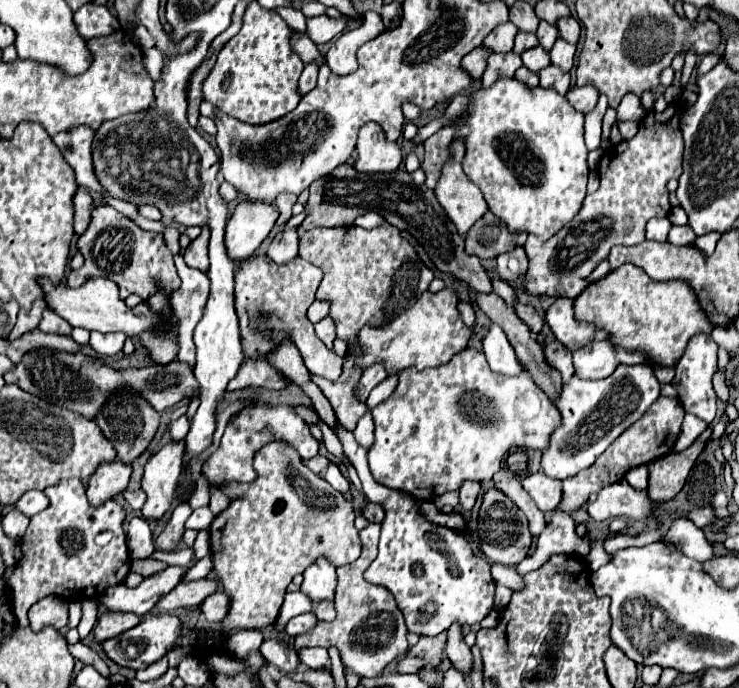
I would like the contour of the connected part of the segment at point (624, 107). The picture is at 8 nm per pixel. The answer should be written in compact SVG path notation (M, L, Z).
M626 93L626 97L618 105L618 119L622 121L642 121L646 115L642 101L634 93Z

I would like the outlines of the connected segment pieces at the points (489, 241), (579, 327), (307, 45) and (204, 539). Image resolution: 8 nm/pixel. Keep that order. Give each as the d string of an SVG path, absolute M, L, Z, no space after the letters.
M486 213L466 235L466 251L480 257L490 259L500 253L510 251L516 245L518 233L510 233L494 213Z
M554 301L546 311L546 321L556 338L571 351L575 351L593 341L598 327L588 325L586 321L578 321L572 309L572 301Z
M292 31L292 35L290 35L290 45L292 45L292 49L300 55L300 59L302 59L304 63L318 61L318 65L322 65L322 61L324 61L324 59L320 57L320 53L318 53L318 49L316 49L314 41L310 41L310 39L306 37L306 33Z
M198 531L198 537L196 537L196 543L194 543L194 553L196 553L196 559L202 559L206 555L210 555L210 543L208 543L208 531Z

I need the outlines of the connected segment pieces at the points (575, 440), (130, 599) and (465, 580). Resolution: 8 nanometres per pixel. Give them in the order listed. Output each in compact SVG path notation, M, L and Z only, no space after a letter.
M618 365L610 377L598 381L580 381L572 377L570 383L562 387L560 399L556 401L562 413L562 427L552 433L550 447L542 451L544 473L564 481L592 467L608 445L626 431L632 421L638 421L642 411L648 411L658 397L660 383L650 365Z
M168 567L162 573L156 573L148 579L144 579L138 587L126 587L122 585L114 585L106 591L106 595L100 597L100 601L104 603L104 607L108 611L122 611L122 613L136 613L136 615L144 615L150 609L154 609L156 601L168 593L170 589L174 589L178 585L178 581L184 575L184 567Z
M336 421L336 435L344 445L344 453L354 463L362 481L362 491L372 503L380 503L386 511L382 521L378 557L366 569L364 579L368 583L384 585L396 599L398 609L404 613L408 631L418 635L438 635L446 631L454 621L460 625L480 623L494 607L494 579L490 575L490 563L476 557L462 533L434 525L426 521L412 497L404 497L398 491L386 489L374 477L366 465L366 449L354 439L354 433Z

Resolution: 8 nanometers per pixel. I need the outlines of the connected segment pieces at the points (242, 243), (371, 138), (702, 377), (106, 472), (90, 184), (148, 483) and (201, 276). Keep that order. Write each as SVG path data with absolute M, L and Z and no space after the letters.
M240 201L226 225L226 249L232 261L248 259L268 237L278 211L274 205Z
M366 123L358 135L358 159L354 167L360 173L390 173L402 163L402 149L398 141L386 141L380 125Z
M694 335L676 365L676 375L672 379L672 387L678 391L678 399L686 413L694 413L706 423L712 423L718 411L718 397L712 387L712 377L718 371L718 345L710 335Z
M120 461L102 463L96 469L96 473L90 477L90 485L86 489L90 505L98 507L114 499L116 495L120 495L128 487L130 473L132 473L132 467L126 463L120 463Z
M80 125L78 129L66 129L52 137L52 141L62 151L64 159L74 169L78 185L90 191L102 191L92 167L92 149L90 149L92 139L94 139L94 131L86 125Z
M172 441L148 459L142 477L142 489L146 493L142 507L144 519L160 519L172 507L182 453L184 441Z
M178 253L174 256L177 273L182 279L182 285L178 291L172 291L168 295L168 307L172 309L172 315L178 323L178 359L188 363L192 369L196 363L196 349L192 341L192 331L202 319L202 309L206 305L206 297L210 293L210 281L204 271L188 267L183 256Z

